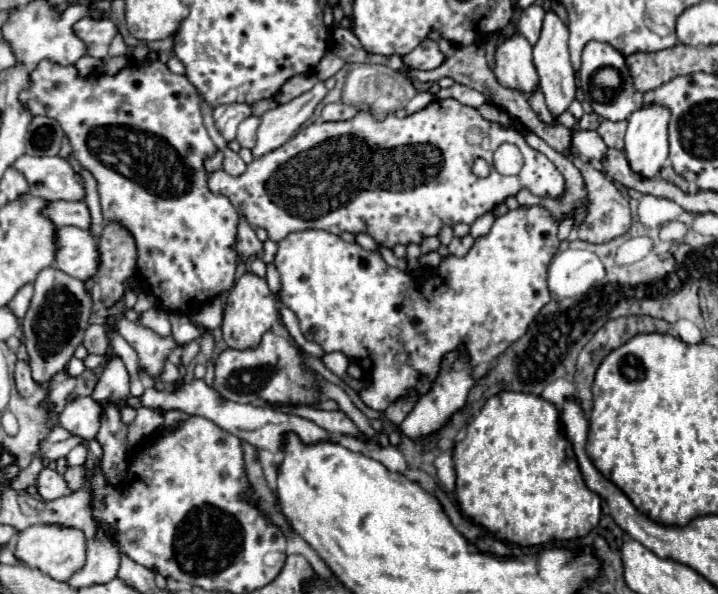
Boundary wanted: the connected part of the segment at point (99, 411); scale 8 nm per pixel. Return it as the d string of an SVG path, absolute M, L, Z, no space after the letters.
M92 396L74 398L58 416L58 426L68 430L72 436L94 440L100 428L100 418L106 410L106 404L96 402Z

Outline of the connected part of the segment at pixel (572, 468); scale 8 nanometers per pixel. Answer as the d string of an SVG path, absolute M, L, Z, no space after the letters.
M500 392L492 396L466 426L464 440L454 446L454 466L460 511L506 542L538 546L552 540L572 540L586 536L600 522L602 500L582 478L576 454L562 428L560 410L540 396L522 392Z

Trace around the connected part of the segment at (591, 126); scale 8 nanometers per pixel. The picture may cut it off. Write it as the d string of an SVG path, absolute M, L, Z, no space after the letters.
M595 112L584 114L572 130L596 130L602 122L602 118Z

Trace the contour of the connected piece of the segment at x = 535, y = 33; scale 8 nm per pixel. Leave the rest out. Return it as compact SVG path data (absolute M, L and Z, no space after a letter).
M538 4L528 6L526 10L522 10L520 22L518 22L518 32L530 42L536 44L536 40L540 38L540 30L542 30L542 22L544 22L544 8Z

